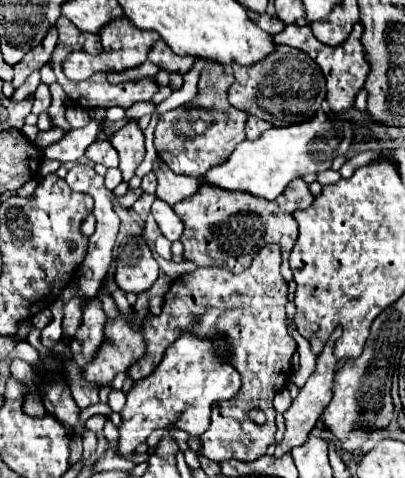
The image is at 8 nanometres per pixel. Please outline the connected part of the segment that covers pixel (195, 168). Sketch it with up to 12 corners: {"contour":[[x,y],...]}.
{"contour":[[226,66],[200,72],[204,108],[158,118],[158,158],[200,176],[246,140]]}

